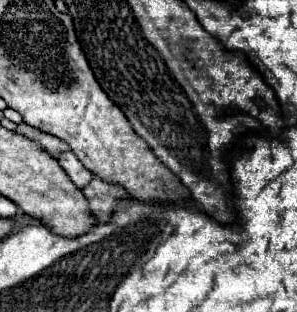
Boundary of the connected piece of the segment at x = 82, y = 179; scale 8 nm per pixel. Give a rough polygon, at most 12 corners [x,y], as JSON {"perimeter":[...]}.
{"perimeter":[[62,152],[58,164],[68,178],[84,188],[94,176],[74,152]]}

